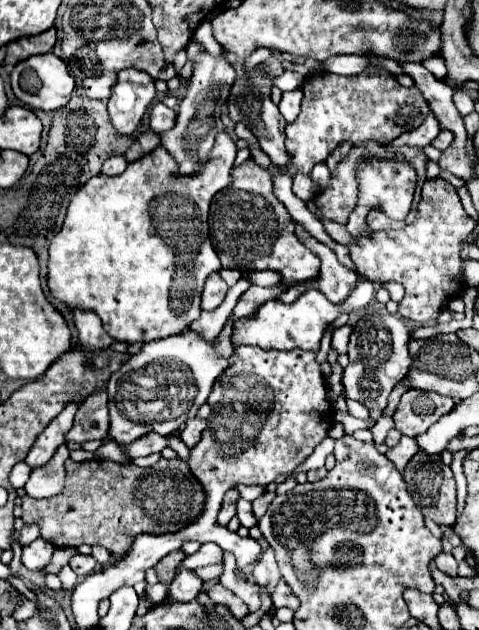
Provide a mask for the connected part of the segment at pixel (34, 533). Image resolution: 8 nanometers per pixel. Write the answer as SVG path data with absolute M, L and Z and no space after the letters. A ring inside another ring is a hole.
M32 523L32 525L24 525L24 529L22 529L22 537L20 537L20 543L22 545L30 545L32 541L36 541L40 537L40 527L36 525L36 523Z

